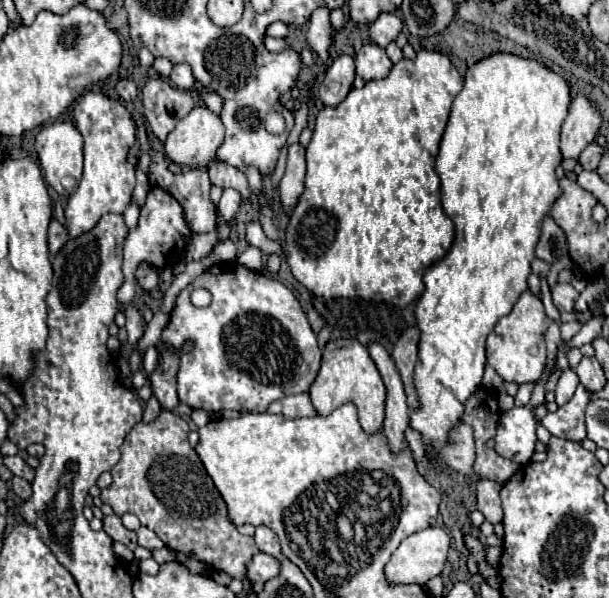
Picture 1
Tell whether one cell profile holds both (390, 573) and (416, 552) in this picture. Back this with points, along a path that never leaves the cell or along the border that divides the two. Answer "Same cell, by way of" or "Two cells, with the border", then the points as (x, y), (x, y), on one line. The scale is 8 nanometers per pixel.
Same cell, by way of (405, 567)

